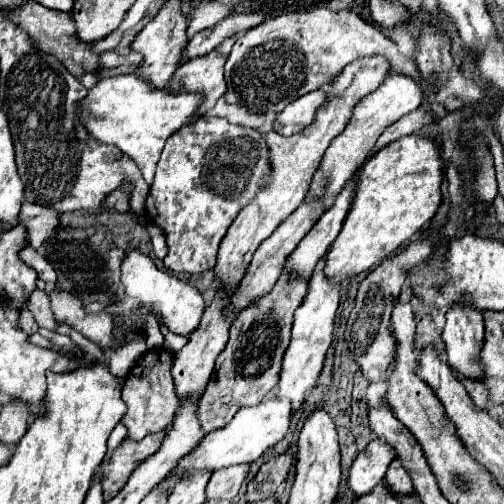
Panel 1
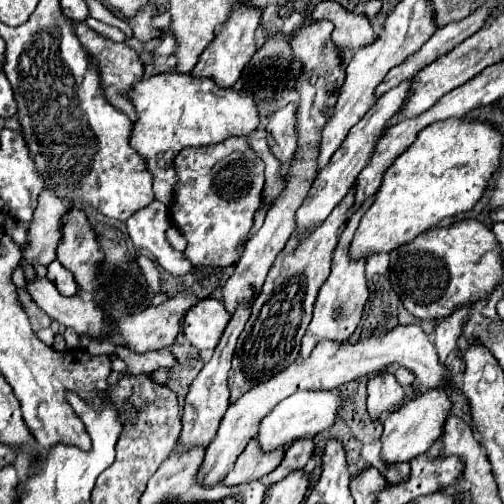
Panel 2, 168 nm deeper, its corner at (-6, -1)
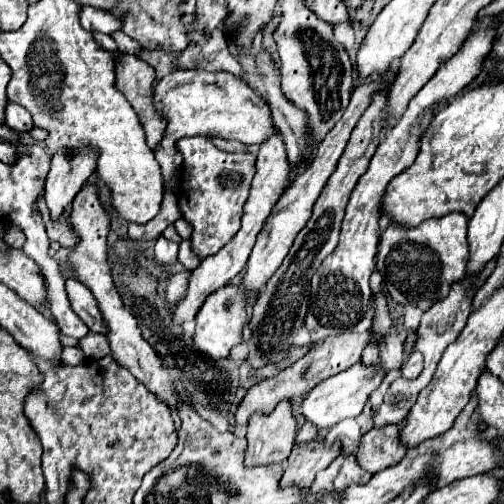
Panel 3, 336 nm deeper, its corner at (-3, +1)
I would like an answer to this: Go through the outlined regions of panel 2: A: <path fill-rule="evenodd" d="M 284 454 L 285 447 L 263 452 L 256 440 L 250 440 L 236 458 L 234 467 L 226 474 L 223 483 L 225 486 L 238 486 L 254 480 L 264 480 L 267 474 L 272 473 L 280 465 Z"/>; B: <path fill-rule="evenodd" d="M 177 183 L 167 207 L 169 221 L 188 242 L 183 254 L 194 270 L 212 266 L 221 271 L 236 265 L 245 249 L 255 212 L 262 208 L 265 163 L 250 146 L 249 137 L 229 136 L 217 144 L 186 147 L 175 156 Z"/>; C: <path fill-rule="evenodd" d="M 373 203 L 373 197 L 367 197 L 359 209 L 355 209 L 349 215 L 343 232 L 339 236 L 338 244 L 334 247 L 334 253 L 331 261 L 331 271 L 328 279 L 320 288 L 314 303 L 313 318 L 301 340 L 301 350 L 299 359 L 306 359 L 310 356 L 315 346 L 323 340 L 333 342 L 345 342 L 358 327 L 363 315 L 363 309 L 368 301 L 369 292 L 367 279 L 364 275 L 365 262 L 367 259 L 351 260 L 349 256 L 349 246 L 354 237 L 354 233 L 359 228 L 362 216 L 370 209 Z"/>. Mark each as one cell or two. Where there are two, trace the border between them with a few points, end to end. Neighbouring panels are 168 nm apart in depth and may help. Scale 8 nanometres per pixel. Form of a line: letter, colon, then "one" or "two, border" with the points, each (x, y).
A: one
B: one
C: one

